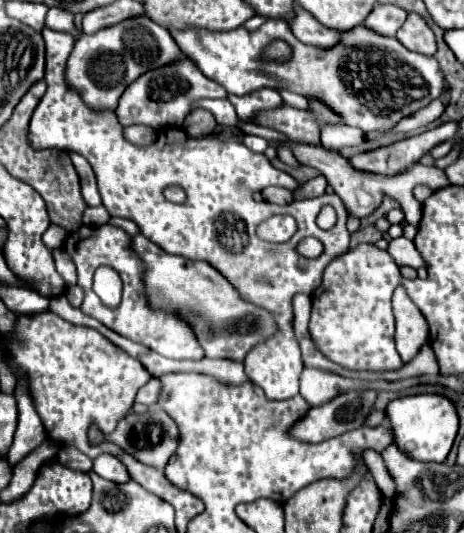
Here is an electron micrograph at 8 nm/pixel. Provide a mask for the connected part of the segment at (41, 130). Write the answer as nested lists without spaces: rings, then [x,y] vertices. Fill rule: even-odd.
[[[44,28],[42,38],[46,44],[46,76],[44,76],[44,80],[46,80],[48,88],[46,88],[46,94],[42,96],[42,100],[38,102],[38,108],[32,114],[32,124],[28,130],[30,146],[36,150],[60,148],[60,150],[70,150],[70,152],[82,154],[94,168],[102,202],[112,216],[134,220],[140,226],[144,236],[148,236],[154,244],[158,244],[162,250],[166,250],[170,254],[190,256],[194,260],[206,260],[212,266],[220,266],[220,272],[236,286],[236,290],[240,290],[240,294],[244,298],[248,298],[250,302],[258,302],[260,306],[272,310],[276,314],[276,322],[280,324],[280,332],[276,336],[272,336],[270,340],[266,340],[264,344],[260,344],[258,348],[254,348],[246,356],[246,360],[244,360],[246,374],[254,384],[258,384],[264,390],[268,400],[288,400],[288,398],[296,396],[300,390],[300,372],[302,372],[304,364],[300,360],[300,348],[294,338],[292,324],[290,324],[292,322],[290,300],[298,292],[312,294],[320,286],[322,272],[328,266],[328,262],[350,249],[350,232],[346,227],[349,213],[344,202],[336,194],[322,194],[318,198],[294,200],[284,206],[268,204],[266,200],[256,202],[252,198],[254,190],[262,190],[266,186],[284,186],[288,190],[294,190],[294,188],[298,188],[298,184],[288,174],[276,170],[264,154],[256,154],[238,142],[222,142],[216,136],[190,138],[182,128],[160,130],[156,142],[150,144],[148,148],[138,148],[138,146],[126,142],[122,138],[122,126],[116,120],[114,112],[92,112],[90,108],[86,108],[82,104],[80,96],[66,86],[64,68],[66,68],[66,58],[70,54],[70,38],[72,36],[68,36],[68,32],[56,32],[56,30]],[[166,186],[184,188],[184,192],[188,196],[186,204],[168,202],[162,194]],[[326,204],[334,206],[338,220],[329,230],[322,230],[316,224],[316,216],[318,216],[320,208]],[[272,214],[290,214],[296,218],[298,232],[288,240],[292,244],[270,244],[270,242],[262,242],[256,236],[256,232],[254,232],[256,226],[262,220],[270,218]],[[308,237],[317,238],[324,246],[324,250],[318,258],[304,258],[296,250],[296,246],[298,246],[296,240],[304,240]]]

